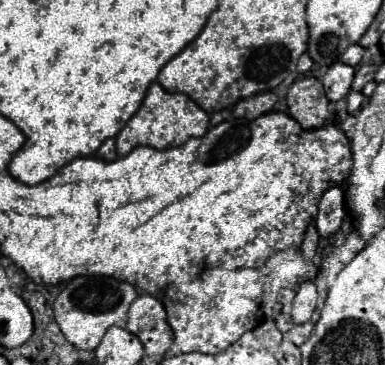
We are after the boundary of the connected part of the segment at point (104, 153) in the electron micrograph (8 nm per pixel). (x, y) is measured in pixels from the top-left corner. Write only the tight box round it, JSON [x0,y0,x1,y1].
[96,138,118,162]

